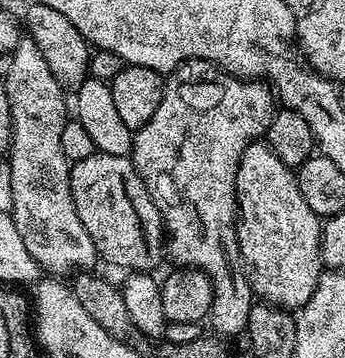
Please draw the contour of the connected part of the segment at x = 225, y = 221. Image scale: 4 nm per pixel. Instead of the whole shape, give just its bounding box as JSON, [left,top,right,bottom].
[132,59,276,336]

